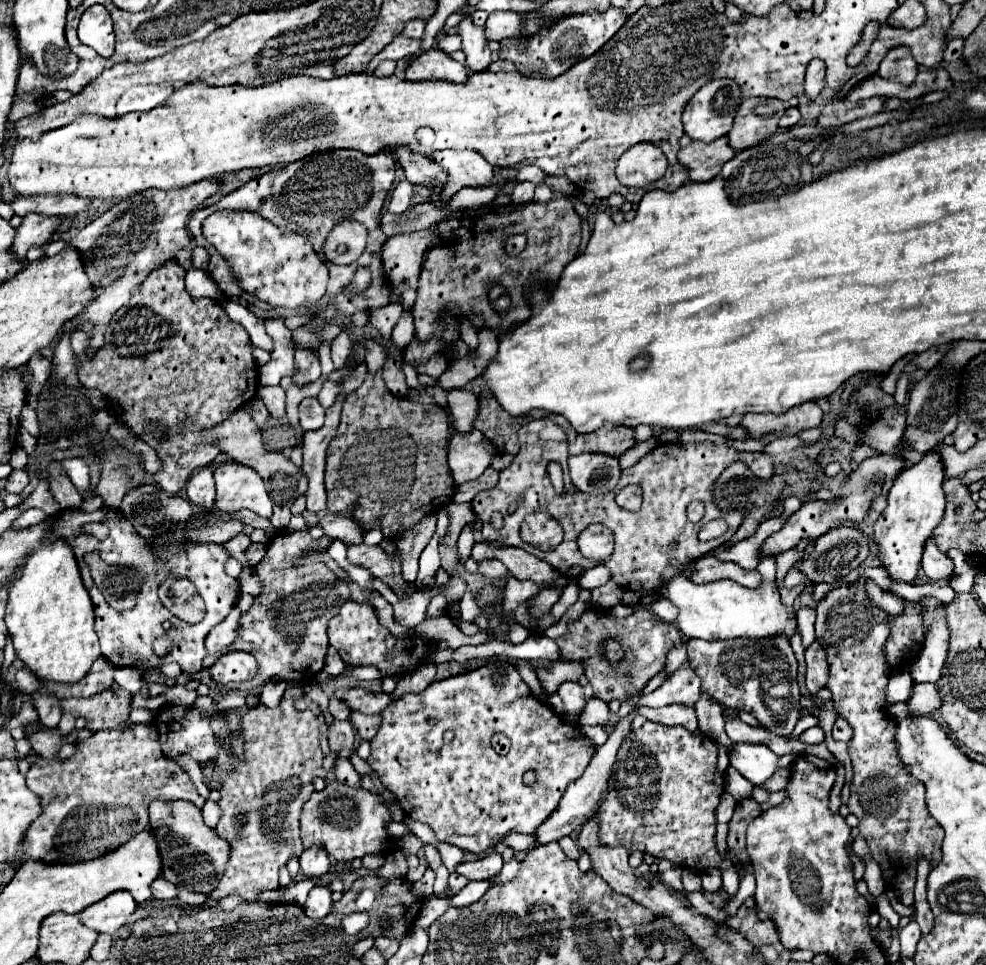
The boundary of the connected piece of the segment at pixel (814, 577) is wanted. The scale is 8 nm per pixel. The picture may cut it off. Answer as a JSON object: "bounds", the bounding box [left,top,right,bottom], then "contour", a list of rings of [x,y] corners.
{"bounds":[799,526,869,584],"contour":[[[837,526],[837,528],[833,528],[827,534],[817,538],[817,542],[815,542],[813,550],[809,552],[809,556],[799,564],[799,572],[811,584],[821,584],[821,582],[831,584],[837,578],[843,578],[849,572],[857,570],[867,556],[869,556],[869,540],[867,540],[867,536],[861,530],[853,528],[853,526]]]}

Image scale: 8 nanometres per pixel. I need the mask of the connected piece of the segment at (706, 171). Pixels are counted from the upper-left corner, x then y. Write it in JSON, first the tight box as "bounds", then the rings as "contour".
{"bounds":[679,138,735,182],"contour":[[[719,138],[711,144],[691,142],[679,150],[679,162],[687,168],[691,182],[709,182],[719,172],[721,166],[735,156],[735,150],[727,146],[727,138]]]}

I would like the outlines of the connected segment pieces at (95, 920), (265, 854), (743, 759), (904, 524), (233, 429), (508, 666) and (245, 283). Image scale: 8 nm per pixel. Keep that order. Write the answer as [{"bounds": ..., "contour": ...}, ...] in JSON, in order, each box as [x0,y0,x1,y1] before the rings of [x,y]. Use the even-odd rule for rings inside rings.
[{"bounds":[79,892,137,934],"contour":[[[115,892],[111,898],[103,898],[103,902],[95,902],[95,906],[81,910],[79,920],[99,934],[115,934],[123,924],[127,924],[127,918],[135,908],[137,904],[131,894]]]},{"bounds":[193,686,327,906],"contour":[[[289,686],[277,708],[263,704],[251,708],[243,716],[243,760],[231,758],[231,754],[219,758],[219,766],[223,766],[223,786],[219,790],[223,816],[215,830],[231,842],[233,854],[219,888],[209,898],[197,896],[193,906],[233,894],[253,900],[263,890],[277,890],[279,868],[285,866],[289,856],[301,852],[299,814],[315,792],[313,780],[325,778],[327,770],[323,770],[319,746],[319,720],[311,710],[295,710],[295,698],[303,698],[303,690]]]},{"bounds":[729,744,795,786],"contour":[[[733,744],[729,750],[729,760],[743,778],[759,786],[779,768],[789,768],[795,756],[777,756],[763,744]]]},{"bounds":[875,448,945,582],"contour":[[[937,448],[929,450],[921,462],[905,468],[895,480],[887,508],[875,522],[875,544],[879,546],[879,558],[897,582],[913,582],[921,564],[923,542],[933,534],[937,524],[943,520],[945,494],[943,494],[945,466]]]},{"bounds":[203,408,307,530],"contour":[[[239,408],[235,414],[231,414],[231,418],[227,418],[227,422],[223,422],[223,426],[215,426],[215,430],[203,430],[203,434],[207,434],[207,438],[217,436],[217,446],[221,448],[221,452],[229,454],[235,462],[239,464],[247,464],[253,470],[259,472],[259,476],[265,480],[267,492],[273,500],[273,516],[271,516],[271,524],[277,530],[287,528],[289,520],[291,520],[291,504],[303,496],[307,492],[307,478],[305,474],[281,452],[271,452],[265,450],[263,442],[261,442],[261,432],[259,426],[253,422],[251,414],[243,408]]]},{"bounds":[369,660,595,854],"contour":[[[499,660],[497,664],[487,664],[479,670],[473,670],[473,672],[467,672],[467,674],[459,674],[459,676],[453,676],[453,678],[447,678],[447,680],[439,680],[439,682],[433,682],[423,694],[405,694],[403,698],[391,702],[385,710],[383,710],[383,724],[379,728],[379,732],[375,734],[375,738],[371,740],[371,758],[369,758],[369,766],[379,774],[381,782],[395,794],[395,798],[399,800],[399,806],[405,810],[405,814],[417,822],[423,822],[427,824],[439,842],[447,842],[447,844],[453,844],[461,850],[467,850],[467,852],[473,852],[473,854],[479,854],[479,852],[485,852],[485,850],[491,850],[495,848],[497,842],[501,842],[507,834],[511,832],[521,832],[521,834],[535,834],[535,830],[541,826],[541,822],[545,818],[549,818],[549,814],[555,810],[555,806],[559,804],[565,788],[577,780],[585,768],[589,766],[591,762],[591,754],[595,752],[595,746],[593,742],[583,734],[579,732],[579,728],[571,726],[571,724],[565,724],[549,706],[541,704],[533,694],[531,690],[527,688],[527,684],[523,682],[523,678],[519,676],[519,672],[515,670],[515,666],[511,662],[503,662]],[[445,732],[453,732],[455,738],[451,742],[445,742]],[[497,732],[503,732],[505,736],[509,736],[511,740],[511,750],[507,756],[499,756],[493,748],[491,748],[491,736],[497,734]],[[527,770],[533,770],[537,772],[537,780],[533,784],[533,788],[527,788],[523,786],[521,778]]]},{"bounds":[203,212,329,308],"contour":[[[219,212],[203,222],[203,236],[227,260],[241,290],[252,293],[271,306],[299,308],[321,300],[325,294],[329,273],[323,260],[315,254],[309,240],[271,226],[259,214]]]}]

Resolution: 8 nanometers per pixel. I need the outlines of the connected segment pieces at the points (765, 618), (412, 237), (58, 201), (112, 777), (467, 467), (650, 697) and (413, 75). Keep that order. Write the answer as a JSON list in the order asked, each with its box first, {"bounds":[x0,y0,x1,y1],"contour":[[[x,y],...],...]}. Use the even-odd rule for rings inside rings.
[{"bounds":[661,558,797,640],"contour":[[[762,558],[757,566],[763,582],[757,588],[745,588],[733,580],[717,580],[709,584],[693,584],[685,576],[675,576],[661,588],[661,596],[679,608],[677,626],[685,638],[701,640],[733,640],[733,638],[791,638],[797,630],[797,618],[781,604],[775,584],[775,560]]]},{"bounds":[381,218,461,310],"contour":[[[451,218],[451,220],[443,222],[441,226],[437,226],[435,230],[421,230],[421,232],[411,232],[411,234],[395,234],[395,236],[385,240],[383,250],[381,250],[381,262],[383,262],[383,276],[385,276],[387,284],[393,288],[391,290],[391,302],[401,302],[403,310],[413,308],[415,294],[417,294],[417,280],[419,280],[419,274],[421,274],[419,268],[421,268],[425,252],[435,244],[437,238],[449,236],[459,226],[461,226],[461,222],[457,218]]]},{"bounds":[11,196,93,216],"contour":[[[29,196],[17,198],[11,204],[15,214],[27,216],[29,212],[39,212],[47,216],[77,216],[79,212],[89,210],[93,200],[83,196]]]},{"bounds":[23,722,205,864],"contour":[[[127,722],[127,726],[127,730],[113,728],[95,732],[91,738],[79,742],[77,752],[65,762],[39,758],[35,764],[31,764],[27,772],[27,786],[41,796],[43,814],[31,824],[31,830],[27,830],[27,838],[23,840],[27,858],[53,864],[75,864],[103,856],[123,844],[129,836],[149,826],[149,804],[153,800],[187,800],[197,808],[203,808],[205,798],[199,796],[191,778],[175,762],[163,758],[155,726],[133,722]]]},{"bounds":[449,430,495,484],"contour":[[[473,430],[471,434],[455,432],[449,440],[449,472],[455,484],[465,484],[477,480],[485,468],[491,466],[495,456],[493,444],[479,432]]]},{"bounds":[619,660,701,716],"contour":[[[685,660],[685,664],[681,668],[677,668],[663,682],[661,688],[657,688],[651,694],[641,696],[639,700],[623,702],[619,716],[631,714],[631,710],[635,710],[637,706],[649,706],[649,708],[661,708],[661,706],[669,706],[669,704],[695,706],[695,702],[699,700],[699,694],[701,694],[701,678],[689,666],[689,660]]]},{"bounds":[407,48,469,84],"contour":[[[433,48],[419,56],[415,62],[407,66],[407,80],[419,82],[419,80],[447,80],[455,84],[465,84],[469,78],[469,72],[465,64],[459,64],[451,60],[445,52]]]}]

